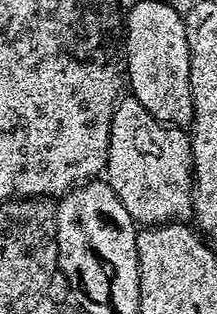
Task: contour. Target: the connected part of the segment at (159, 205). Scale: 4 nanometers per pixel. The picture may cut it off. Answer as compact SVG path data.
M131 95L122 96L113 109L105 173L138 226L185 223L194 216L193 146L186 130L157 121Z

